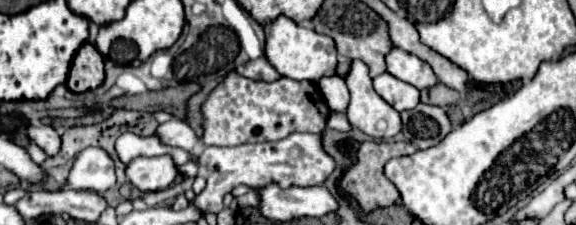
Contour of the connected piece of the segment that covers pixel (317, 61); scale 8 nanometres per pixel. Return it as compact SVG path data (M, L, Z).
M285 16L277 18L277 22L269 26L265 56L275 66L275 70L285 78L319 82L323 76L337 74L337 48L333 38L315 32L313 26L295 24L291 18L285 18Z

